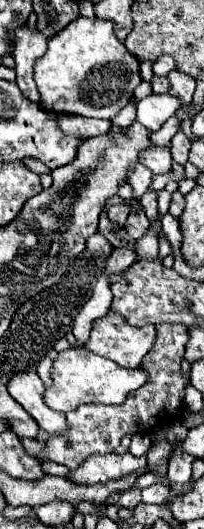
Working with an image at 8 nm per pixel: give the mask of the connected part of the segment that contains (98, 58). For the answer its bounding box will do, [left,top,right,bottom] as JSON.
[34,17,142,119]

